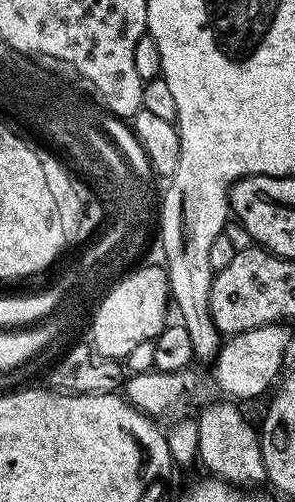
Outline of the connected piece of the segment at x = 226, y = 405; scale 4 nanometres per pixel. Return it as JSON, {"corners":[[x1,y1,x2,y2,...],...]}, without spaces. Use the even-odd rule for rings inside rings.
{"corners":[[219,398,199,416,197,423,197,460,208,468,212,477,227,481,232,486,238,484,263,484,267,479,265,466,261,462,259,434,254,423,243,417,238,403,227,398]]}

